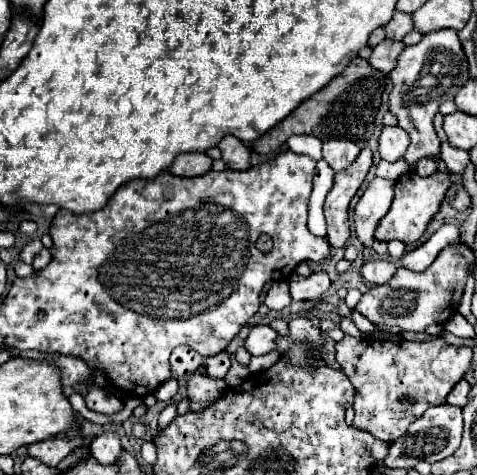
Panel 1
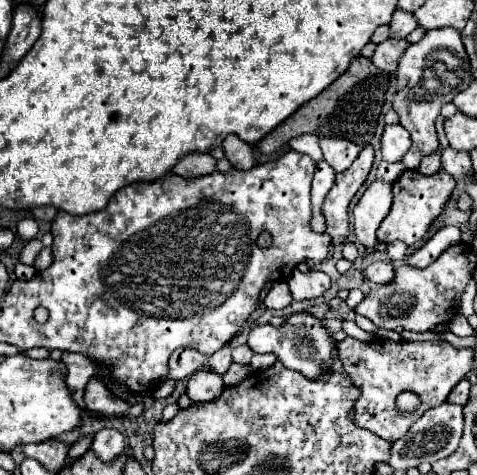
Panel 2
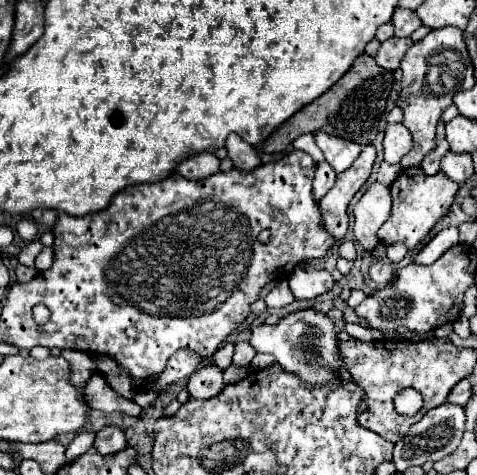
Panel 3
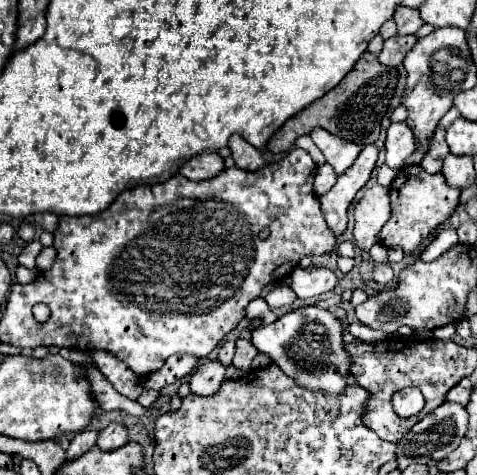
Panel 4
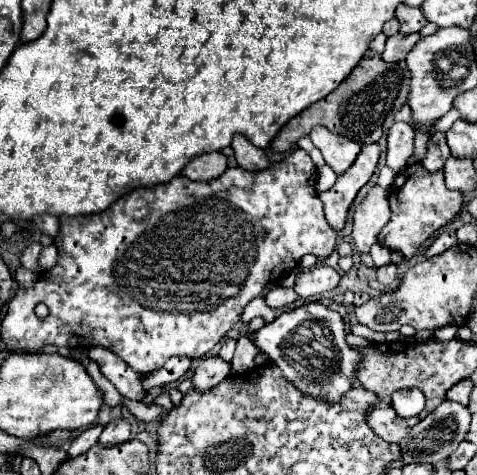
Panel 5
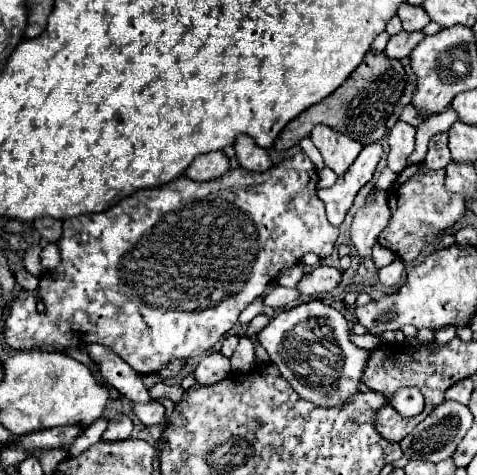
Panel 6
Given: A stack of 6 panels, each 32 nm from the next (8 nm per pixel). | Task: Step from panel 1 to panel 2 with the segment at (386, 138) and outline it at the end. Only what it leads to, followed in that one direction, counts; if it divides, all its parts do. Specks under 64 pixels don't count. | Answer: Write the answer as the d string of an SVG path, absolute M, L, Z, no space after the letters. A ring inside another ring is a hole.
M402 124L386 126L384 142L382 142L382 156L386 162L400 162L400 158L408 152L410 146L412 140L408 136L408 130Z

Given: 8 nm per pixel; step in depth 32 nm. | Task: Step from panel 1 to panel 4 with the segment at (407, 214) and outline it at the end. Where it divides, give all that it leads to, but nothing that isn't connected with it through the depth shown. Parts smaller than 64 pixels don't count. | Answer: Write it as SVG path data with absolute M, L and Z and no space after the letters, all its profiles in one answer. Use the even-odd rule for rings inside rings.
M406 166L400 170L398 180L390 186L392 200L392 216L388 224L380 230L380 244L386 248L400 246L404 254L414 254L422 240L426 240L432 230L436 230L442 222L446 222L460 204L460 190L446 186L442 172L428 174L422 166Z

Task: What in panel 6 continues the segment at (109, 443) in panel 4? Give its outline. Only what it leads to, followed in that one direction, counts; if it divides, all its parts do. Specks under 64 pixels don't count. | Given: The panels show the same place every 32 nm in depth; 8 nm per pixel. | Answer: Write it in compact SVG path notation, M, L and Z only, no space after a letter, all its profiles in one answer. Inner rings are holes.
M120 412L116 418L110 420L106 432L102 434L102 440L124 440L124 438L130 438L132 428L134 428L132 420L124 412Z

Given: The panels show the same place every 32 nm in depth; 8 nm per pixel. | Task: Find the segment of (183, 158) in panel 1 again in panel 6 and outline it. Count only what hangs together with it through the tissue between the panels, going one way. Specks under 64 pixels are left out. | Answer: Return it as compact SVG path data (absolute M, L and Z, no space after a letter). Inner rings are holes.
M210 152L198 156L192 166L188 166L188 178L196 182L208 182L224 176L230 170L230 162L224 152Z

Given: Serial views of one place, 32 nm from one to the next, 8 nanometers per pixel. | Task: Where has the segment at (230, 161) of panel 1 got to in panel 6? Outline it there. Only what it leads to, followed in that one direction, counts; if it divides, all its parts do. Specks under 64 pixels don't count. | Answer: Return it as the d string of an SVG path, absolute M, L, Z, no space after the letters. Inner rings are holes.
M238 136L234 144L238 162L242 168L252 172L266 172L272 168L272 160L264 148L260 148L250 136Z

